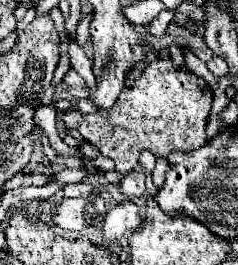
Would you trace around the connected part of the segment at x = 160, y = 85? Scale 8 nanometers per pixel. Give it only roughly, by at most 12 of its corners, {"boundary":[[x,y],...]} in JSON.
{"boundary":[[158,52],[116,106],[66,110],[120,174],[208,140],[212,88]]}

